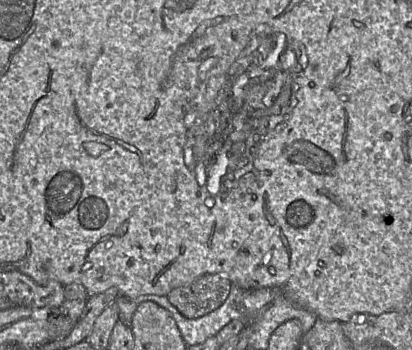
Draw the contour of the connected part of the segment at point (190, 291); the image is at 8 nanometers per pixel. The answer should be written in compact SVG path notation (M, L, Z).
M205 274L191 284L172 290L167 298L188 319L196 319L218 309L228 298L230 280L220 274Z

